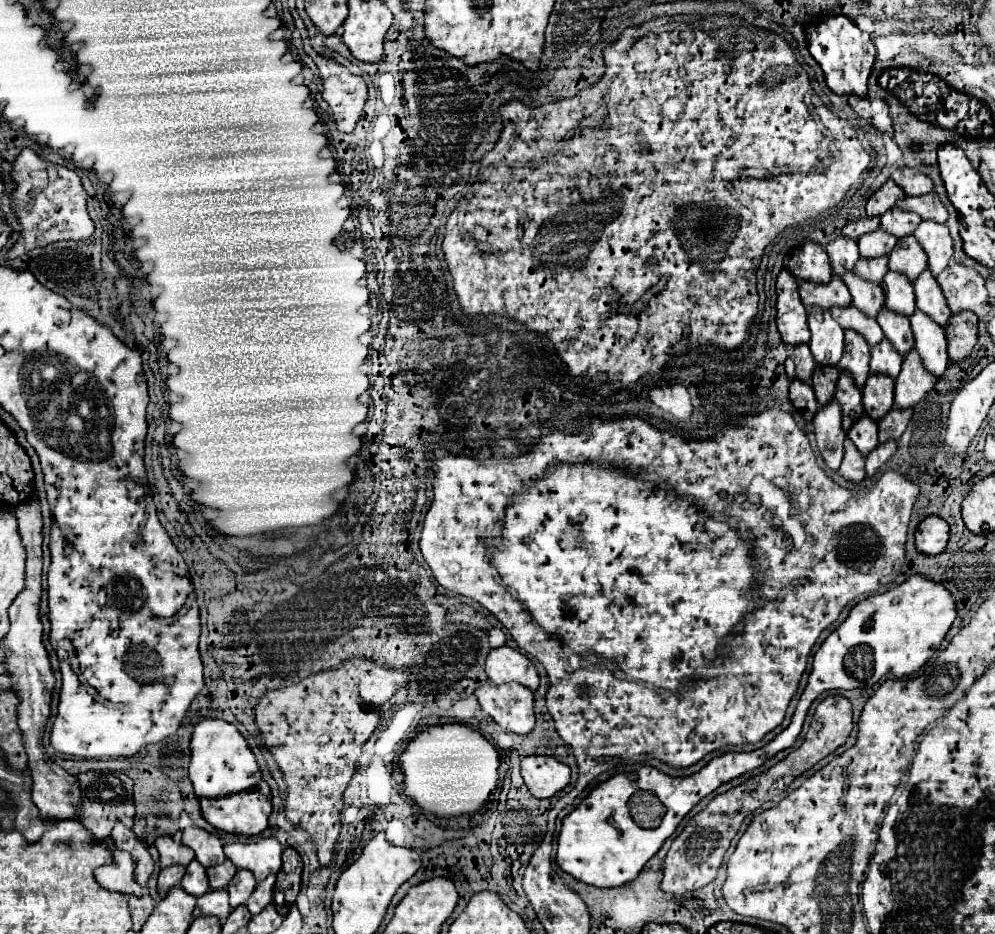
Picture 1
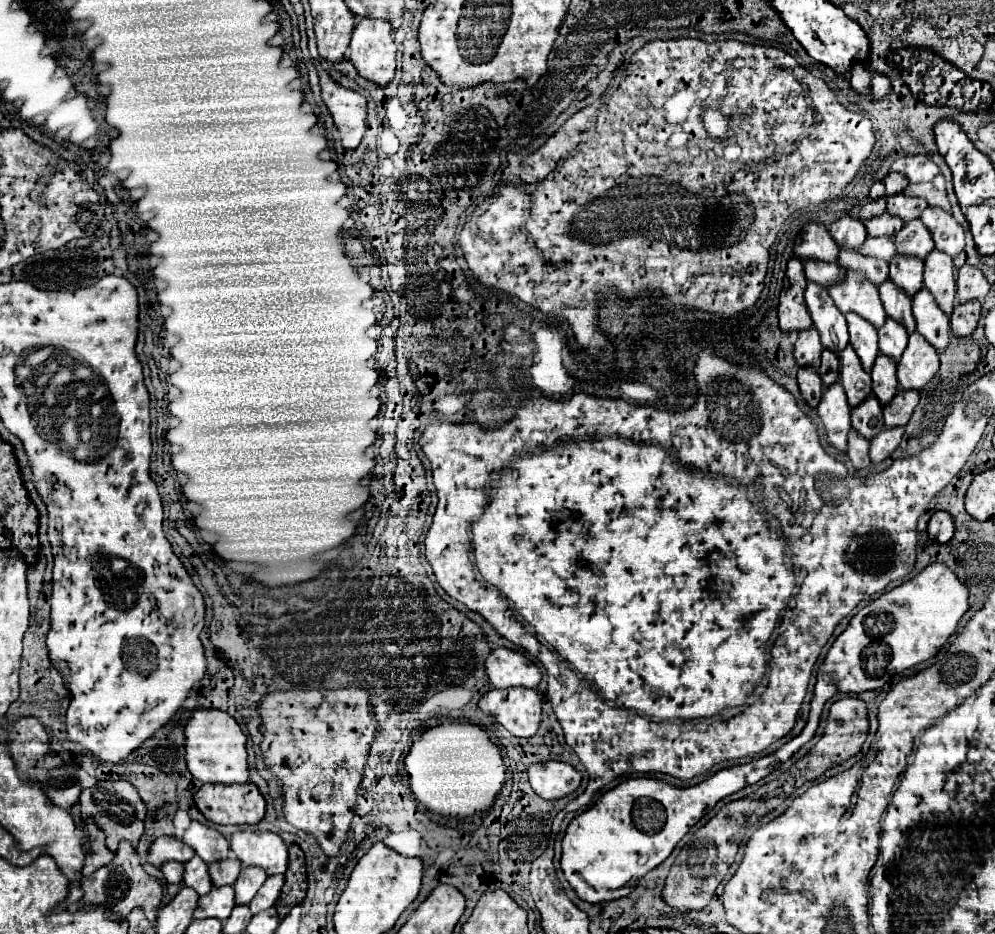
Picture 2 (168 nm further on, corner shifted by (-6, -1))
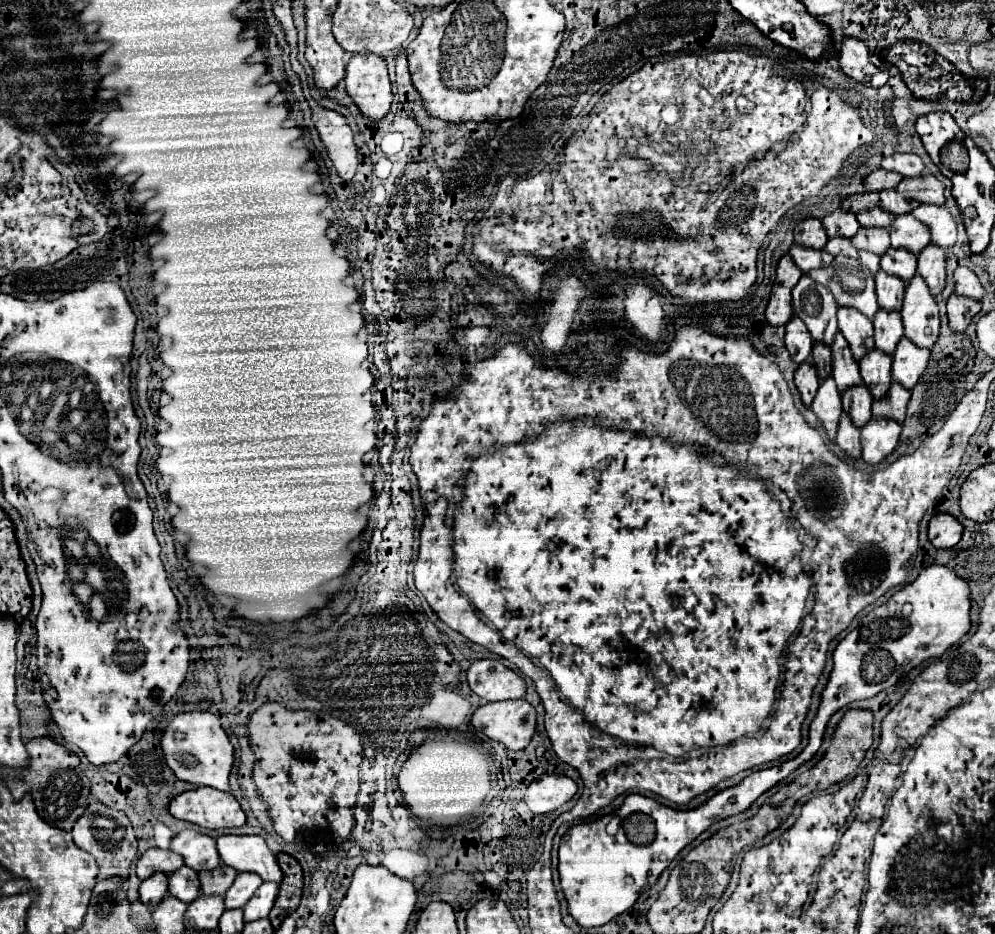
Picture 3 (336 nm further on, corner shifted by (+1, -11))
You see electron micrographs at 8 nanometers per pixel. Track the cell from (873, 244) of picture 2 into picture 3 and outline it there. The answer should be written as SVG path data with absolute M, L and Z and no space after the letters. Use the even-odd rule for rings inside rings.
M859 228L859 234L855 234L851 242L857 250L869 250L879 256L883 254L883 250L887 250L887 246L891 246L889 230L883 228Z

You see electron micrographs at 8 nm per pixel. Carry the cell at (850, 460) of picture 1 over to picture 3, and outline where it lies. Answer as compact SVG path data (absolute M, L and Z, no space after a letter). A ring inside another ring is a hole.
M841 414L841 422L839 422L839 430L835 436L835 442L839 444L839 448L843 452L847 452L851 458L861 458L861 442L859 442L859 428L853 426L851 418L847 418L847 414Z

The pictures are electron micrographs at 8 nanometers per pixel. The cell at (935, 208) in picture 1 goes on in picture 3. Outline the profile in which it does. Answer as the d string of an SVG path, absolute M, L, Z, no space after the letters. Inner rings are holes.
M923 172L921 176L915 178L903 178L897 186L897 192L903 194L909 200L917 200L921 204L945 204L945 196L943 196L945 186L931 174L931 172Z

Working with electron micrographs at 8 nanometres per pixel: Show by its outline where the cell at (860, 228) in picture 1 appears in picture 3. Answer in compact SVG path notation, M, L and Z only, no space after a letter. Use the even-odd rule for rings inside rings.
M863 192L863 194L857 194L857 196L849 196L847 204L853 212L869 210L869 208L875 208L879 204L879 194L877 192Z

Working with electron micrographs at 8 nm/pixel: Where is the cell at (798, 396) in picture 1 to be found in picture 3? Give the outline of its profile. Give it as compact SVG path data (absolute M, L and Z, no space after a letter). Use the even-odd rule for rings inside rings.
M811 358L807 362L803 362L797 372L795 372L795 384L801 392L801 398L805 402L805 406L809 406L817 394L819 388L819 378L815 374L815 364L811 362Z

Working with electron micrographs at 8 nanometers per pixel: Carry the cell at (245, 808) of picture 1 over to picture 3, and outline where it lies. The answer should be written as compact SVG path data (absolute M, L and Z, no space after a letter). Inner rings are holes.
M197 788L175 796L169 814L201 828L231 828L245 824L245 812L233 794L215 788Z

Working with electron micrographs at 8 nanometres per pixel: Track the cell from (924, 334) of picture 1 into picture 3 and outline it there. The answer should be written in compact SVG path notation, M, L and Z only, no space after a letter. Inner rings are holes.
M915 274L905 288L905 300L901 308L905 336L921 348L931 348L939 334L939 306L931 296L921 274Z

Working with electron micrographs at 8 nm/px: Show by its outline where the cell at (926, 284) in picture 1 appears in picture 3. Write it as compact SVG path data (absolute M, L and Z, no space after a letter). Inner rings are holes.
M929 244L917 256L917 272L925 278L933 296L945 288L945 250Z

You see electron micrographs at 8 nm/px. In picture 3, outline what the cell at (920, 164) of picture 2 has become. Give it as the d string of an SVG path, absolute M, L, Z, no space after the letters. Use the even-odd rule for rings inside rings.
M899 152L887 156L881 162L881 166L885 170L899 172L901 176L919 176L923 172L923 168L925 168L923 162L921 162L921 158L917 154L899 154Z

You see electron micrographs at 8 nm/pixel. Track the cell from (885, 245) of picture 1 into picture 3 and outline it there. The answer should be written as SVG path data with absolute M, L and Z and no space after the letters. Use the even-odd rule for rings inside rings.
M877 206L875 210L865 210L857 214L857 220L861 226L879 226L879 228L889 228L891 222L895 220L893 214L887 214L881 206Z

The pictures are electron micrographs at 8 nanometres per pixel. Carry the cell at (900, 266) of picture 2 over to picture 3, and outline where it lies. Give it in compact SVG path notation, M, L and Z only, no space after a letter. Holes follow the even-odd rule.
M889 248L881 256L881 268L887 274L895 274L895 276L903 278L905 282L909 282L915 276L915 272L917 272L917 256L909 254L909 250Z

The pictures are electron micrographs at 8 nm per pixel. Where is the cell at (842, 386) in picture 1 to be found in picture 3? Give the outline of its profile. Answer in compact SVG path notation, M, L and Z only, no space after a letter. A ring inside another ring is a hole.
M839 332L835 334L835 342L831 344L831 350L833 350L833 378L837 382L837 388L843 392L845 388L863 384L863 378L859 374L859 364L853 358L843 334Z

